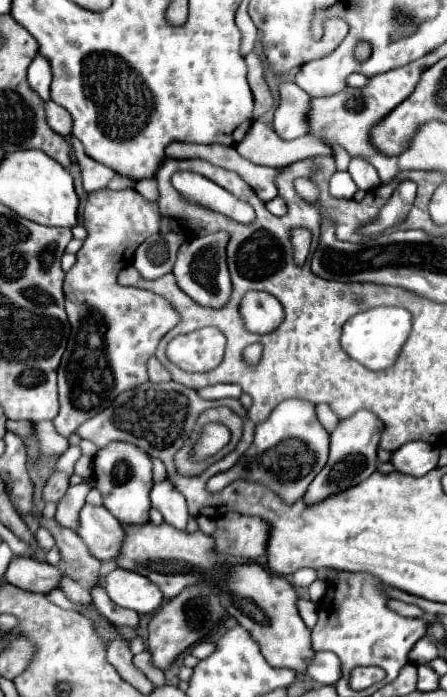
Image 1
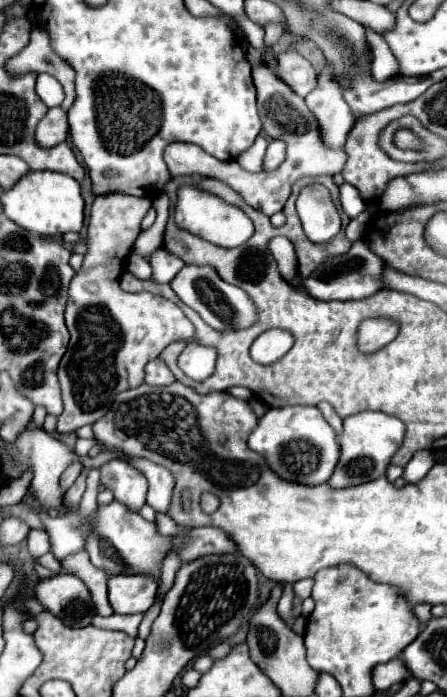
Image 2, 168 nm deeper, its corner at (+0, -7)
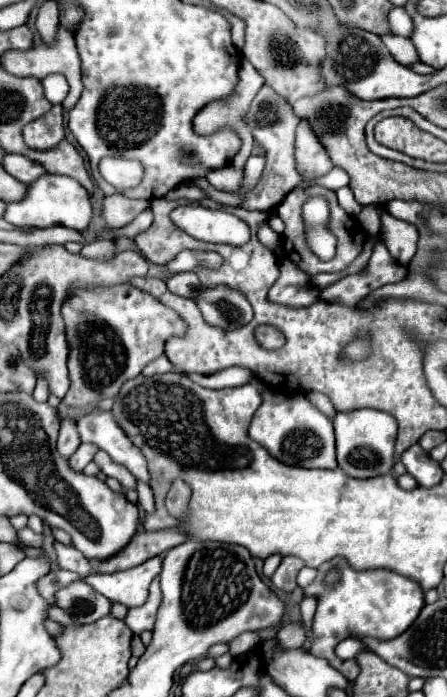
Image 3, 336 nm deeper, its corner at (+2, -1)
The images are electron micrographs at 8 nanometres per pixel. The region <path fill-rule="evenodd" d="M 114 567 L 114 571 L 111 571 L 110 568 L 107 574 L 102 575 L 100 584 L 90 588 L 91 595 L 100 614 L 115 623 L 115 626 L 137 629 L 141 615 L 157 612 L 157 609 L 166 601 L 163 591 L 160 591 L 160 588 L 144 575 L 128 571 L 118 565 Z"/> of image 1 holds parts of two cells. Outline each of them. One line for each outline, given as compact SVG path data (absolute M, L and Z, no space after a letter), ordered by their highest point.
M118 565L114 567L114 571L110 568L107 574L102 575L109 599L112 599L116 606L133 609L140 616L157 612L166 601L163 591L144 575L128 571Z
M103 582L90 588L90 591L100 614L104 615L110 622L115 623L115 626L123 626L130 629L137 629L139 627L140 614L133 611L133 609L116 606L116 603L109 599Z

